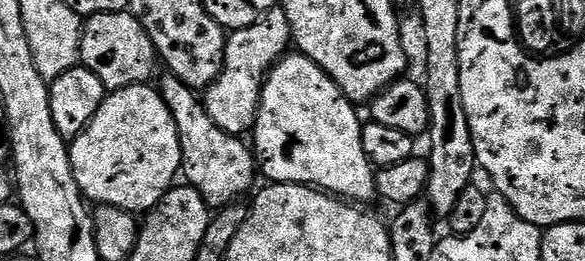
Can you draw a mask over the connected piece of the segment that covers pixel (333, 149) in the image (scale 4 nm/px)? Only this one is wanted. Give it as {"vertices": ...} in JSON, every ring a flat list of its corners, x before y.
{"vertices":[[299,51,289,52,287,55,280,58,277,63,268,73,268,79,264,83,262,91,262,99,260,100,260,110,256,116,256,127,254,130,254,138,256,137,256,145,254,141,254,152,258,162,258,169,261,174,268,176,269,182,278,185,310,185,314,189,319,189,326,193,331,193,332,196,341,198,349,203,368,203,364,201,377,200,376,192,376,175,377,170,369,161,366,151,362,147,362,120,356,114,357,106,348,100,348,96,341,91,334,83,334,79,330,79,330,75,326,75,326,71,322,71,322,67,318,67,318,63,314,63,311,59,304,56]]}

